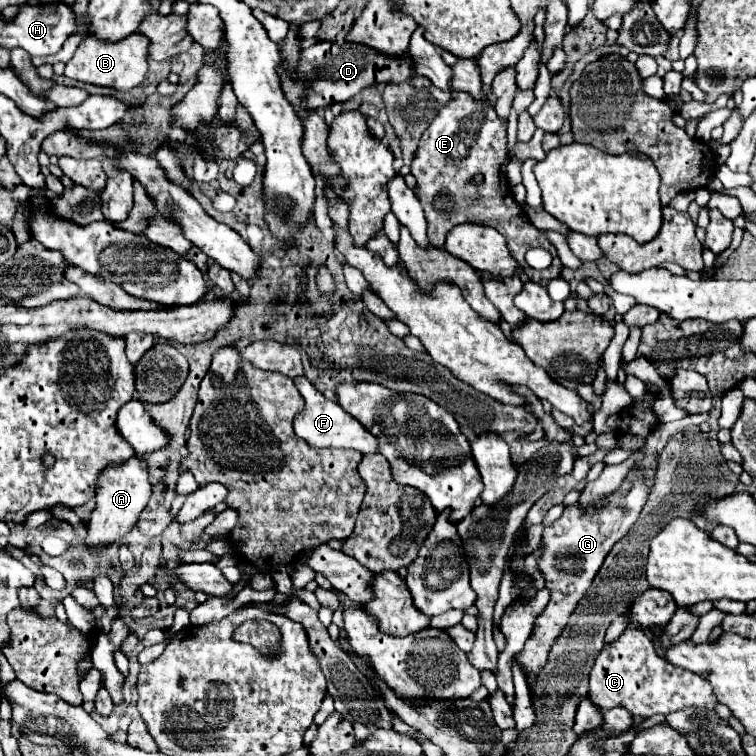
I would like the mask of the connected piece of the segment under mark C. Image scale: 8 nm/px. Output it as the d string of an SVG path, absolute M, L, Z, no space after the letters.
M627 627L615 643L603 647L591 669L589 683L589 699L597 703L599 709L623 705L633 715L641 717L651 717L655 713L667 715L685 707L715 709L717 705L711 685L703 677L681 667L673 667L671 663L665 663L665 659L655 653L651 639L637 627Z

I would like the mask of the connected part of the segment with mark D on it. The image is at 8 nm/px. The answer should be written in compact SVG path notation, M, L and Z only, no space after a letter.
M319 41L307 49L301 49L301 63L297 63L297 69L289 71L285 63L281 63L281 87L285 87L285 97L293 107L297 107L297 115L301 111L315 111L319 107L329 107L333 103L343 103L357 95L361 89L377 83L403 83L413 75L409 57L385 57L377 51L371 51L369 47L345 43L339 47L331 41Z

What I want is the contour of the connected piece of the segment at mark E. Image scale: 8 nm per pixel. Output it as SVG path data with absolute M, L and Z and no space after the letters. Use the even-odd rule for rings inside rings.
M465 91L453 93L451 101L437 113L433 123L419 139L417 155L411 163L411 175L417 179L415 195L423 205L425 219L429 223L429 245L443 249L445 237L451 227L461 223L477 223L497 229L505 239L513 259L527 271L527 277L543 287L553 277L561 275L561 261L557 249L551 245L547 235L525 219L523 209L513 201L511 185L505 175L505 165L509 163L507 151L507 121L499 119L495 109L487 103L477 103L473 95ZM483 173L483 185L471 185L471 179ZM531 247L543 247L553 255L553 265L549 269L537 271L525 263L525 253Z

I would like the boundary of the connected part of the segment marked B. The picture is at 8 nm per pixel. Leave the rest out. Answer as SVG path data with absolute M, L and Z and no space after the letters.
M87 35L81 45L77 47L73 59L65 67L65 77L81 81L81 83L91 83L99 87L113 87L119 91L129 91L145 79L147 73L147 51L149 51L149 39L145 35L129 35L121 39L119 43L107 43L101 41L93 35Z

